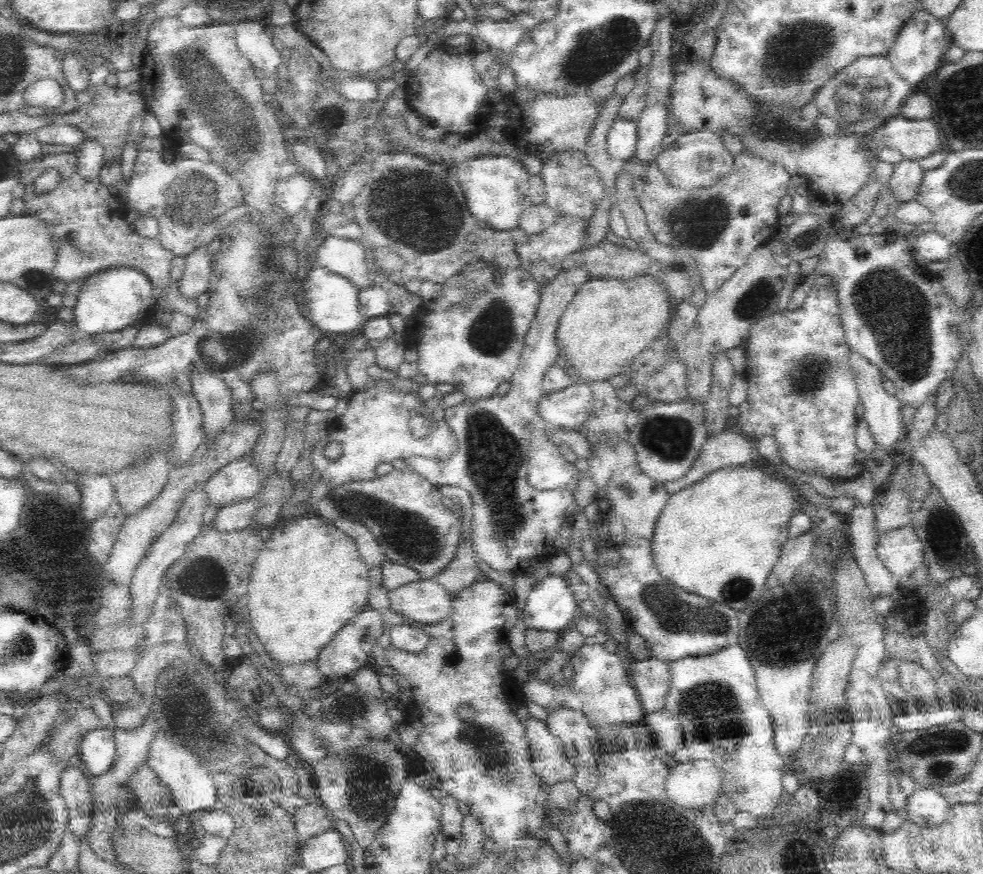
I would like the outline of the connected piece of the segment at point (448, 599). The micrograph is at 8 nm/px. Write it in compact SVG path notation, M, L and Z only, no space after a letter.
M420 579L400 586L396 590L389 590L388 596L394 614L397 613L404 616L408 622L438 624L438 622L448 618L450 612L452 612L453 595L433 579Z

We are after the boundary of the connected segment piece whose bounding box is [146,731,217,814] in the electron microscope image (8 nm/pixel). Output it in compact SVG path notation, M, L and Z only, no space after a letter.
M164 731L156 733L148 748L146 762L163 784L170 789L173 804L178 806L184 814L217 807L216 785L214 785L212 775L202 765L200 757L182 741L176 740L176 737L170 737Z

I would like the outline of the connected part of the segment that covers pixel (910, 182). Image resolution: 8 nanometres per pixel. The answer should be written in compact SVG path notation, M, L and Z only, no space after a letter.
M901 160L888 182L889 190L897 203L914 199L924 176L924 170L915 160Z

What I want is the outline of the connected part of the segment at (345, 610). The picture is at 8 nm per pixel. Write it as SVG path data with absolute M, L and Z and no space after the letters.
M313 512L306 517L292 517L284 528L274 528L271 534L249 574L245 596L251 628L276 664L288 666L312 662L333 636L367 607L370 569L360 557L354 540L335 528L332 521Z

